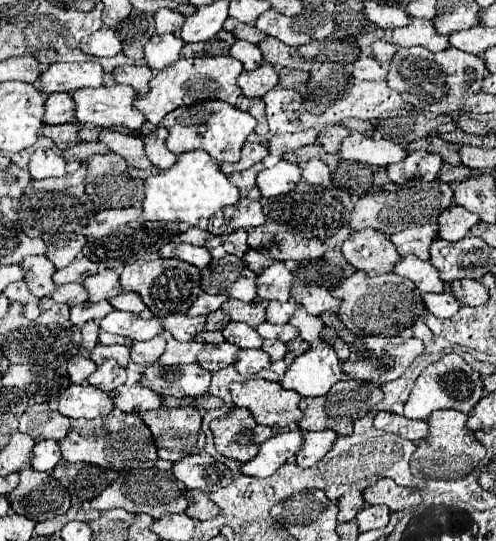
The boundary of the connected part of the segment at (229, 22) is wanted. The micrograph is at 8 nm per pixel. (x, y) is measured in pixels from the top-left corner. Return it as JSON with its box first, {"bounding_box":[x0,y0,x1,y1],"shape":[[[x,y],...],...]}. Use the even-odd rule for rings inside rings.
{"bounding_box":[223,18,265,44],"shape":[[[227,18],[223,30],[231,32],[237,40],[247,40],[251,44],[257,44],[259,40],[265,38],[265,34],[259,32],[255,26],[251,26],[251,24],[239,24],[235,18]]]}

